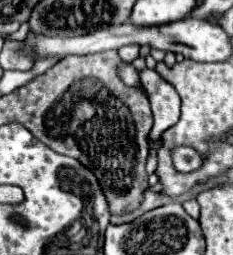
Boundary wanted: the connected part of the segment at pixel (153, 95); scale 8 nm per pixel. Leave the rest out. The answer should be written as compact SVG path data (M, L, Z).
M142 69L142 71L138 71L138 75L140 75L140 83L148 91L152 113L154 113L154 127L150 131L150 137L152 137L150 147L152 147L154 141L160 139L160 135L166 129L170 129L172 125L178 123L178 119L180 119L180 97L176 95L176 89L170 83L164 83L164 79L160 79L156 75L156 71Z

